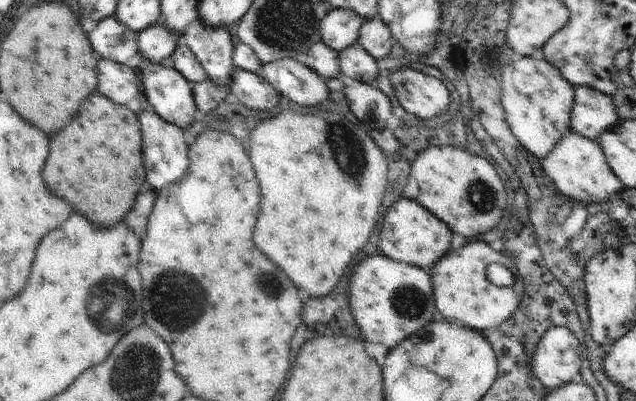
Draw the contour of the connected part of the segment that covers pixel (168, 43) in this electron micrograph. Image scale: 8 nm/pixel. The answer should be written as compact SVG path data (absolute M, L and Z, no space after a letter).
M159 21L138 34L138 55L142 55L148 61L161 63L174 53L180 39L180 33L174 33Z

